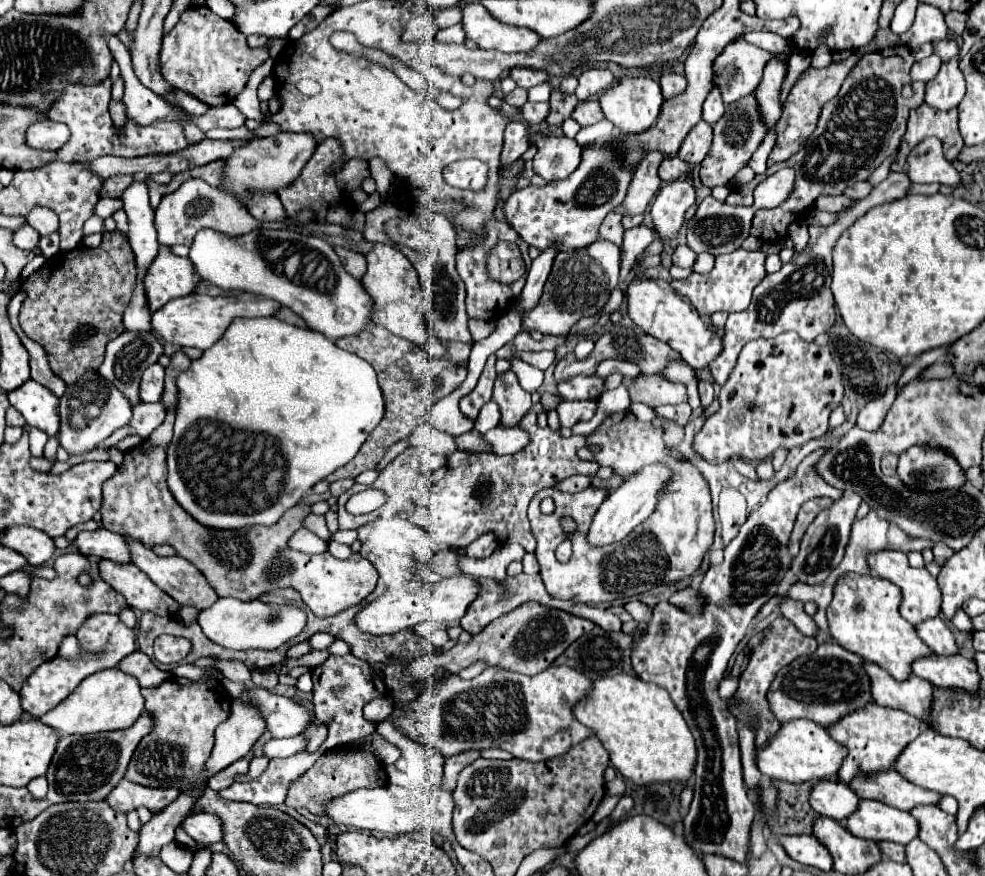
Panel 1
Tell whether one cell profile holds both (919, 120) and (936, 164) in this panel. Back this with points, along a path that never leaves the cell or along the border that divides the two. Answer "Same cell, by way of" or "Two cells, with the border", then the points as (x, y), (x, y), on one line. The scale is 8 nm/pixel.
Two cells, with the border (906, 170), (909, 153), (929, 137), (940, 140), (944, 156), (949, 162), (953, 163)

